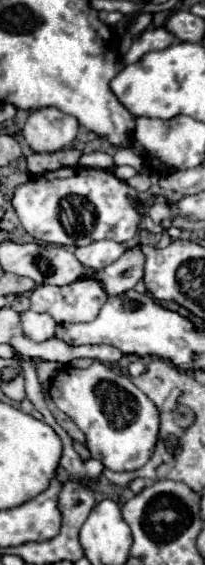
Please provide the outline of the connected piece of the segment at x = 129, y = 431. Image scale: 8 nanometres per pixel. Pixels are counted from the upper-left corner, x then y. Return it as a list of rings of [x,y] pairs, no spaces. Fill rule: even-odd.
[[[93,361],[87,369],[61,371],[51,383],[51,397],[87,439],[93,459],[99,459],[111,471],[133,471],[151,457],[159,429],[157,407],[139,391],[129,377],[115,373],[109,365]],[[79,389],[79,397],[75,397]]]

